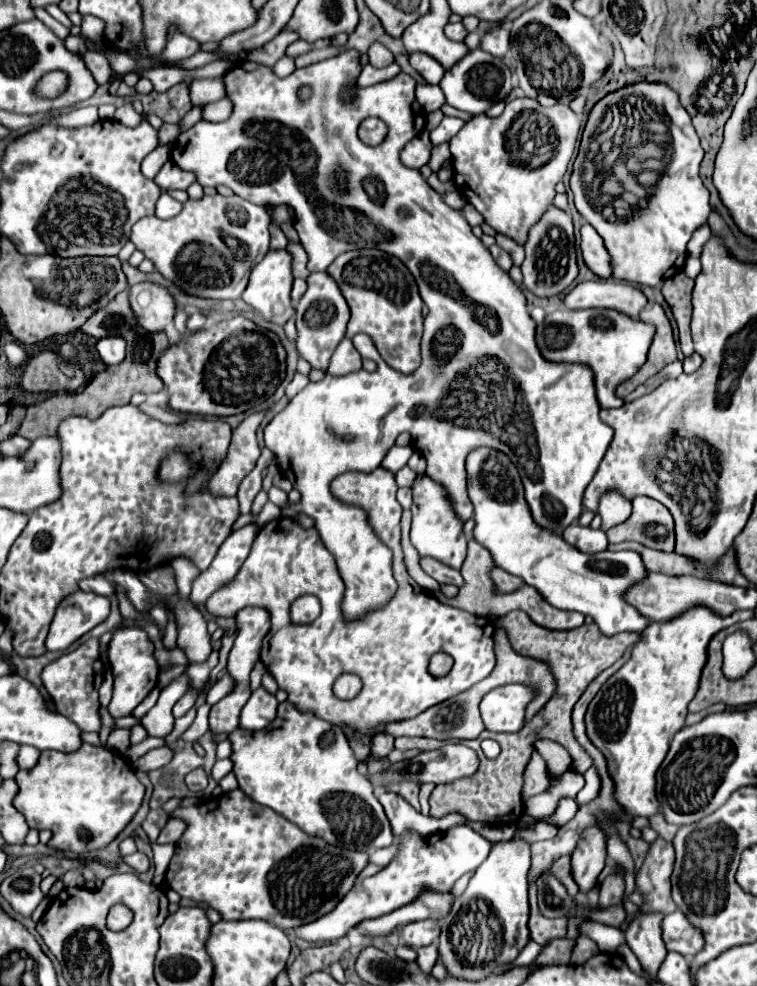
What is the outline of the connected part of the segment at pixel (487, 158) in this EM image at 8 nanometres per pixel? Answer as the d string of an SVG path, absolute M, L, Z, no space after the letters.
M520 97L506 103L500 117L474 115L450 139L456 189L474 205L494 231L524 243L528 227L540 219L556 195L554 187L566 173L580 137L580 119L564 103L552 107Z

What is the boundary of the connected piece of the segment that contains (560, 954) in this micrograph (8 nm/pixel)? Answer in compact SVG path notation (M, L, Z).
M556 939L554 943L548 943L544 947L544 951L540 953L540 957L534 961L536 965L564 965L570 959L570 953L574 949L576 941L574 939Z

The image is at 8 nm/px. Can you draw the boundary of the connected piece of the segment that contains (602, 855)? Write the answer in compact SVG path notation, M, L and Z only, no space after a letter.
M588 827L572 853L572 877L580 887L580 893L592 891L598 883L598 875L606 865L606 841L604 833L596 827Z

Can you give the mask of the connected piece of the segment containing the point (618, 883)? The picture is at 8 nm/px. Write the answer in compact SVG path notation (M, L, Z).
M608 875L600 885L600 909L622 903L624 895L624 875Z

